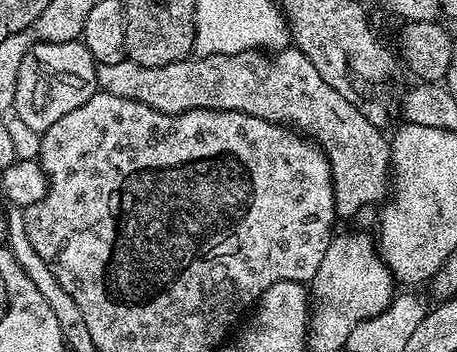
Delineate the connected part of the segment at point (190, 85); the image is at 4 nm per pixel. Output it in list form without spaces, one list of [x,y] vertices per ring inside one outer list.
[[[297,48],[280,49],[274,56],[263,51],[211,54],[208,57],[195,55],[185,61],[169,63],[165,67],[141,67],[141,63],[128,59],[121,63],[99,65],[95,74],[99,80],[98,88],[102,92],[121,95],[121,99],[140,101],[162,113],[219,109],[237,111],[294,127],[300,134],[314,141],[327,157],[331,178],[335,181],[335,212],[340,218],[351,217],[354,213],[361,212],[366,205],[379,200],[382,202],[388,196],[391,177],[391,147],[388,138],[383,138],[379,134],[382,132],[373,123],[369,123],[369,119],[365,119],[365,115],[361,115],[361,111],[357,111],[349,99],[341,99],[341,95],[337,95],[337,91],[333,91],[333,87],[321,79],[321,71],[317,71],[317,67],[313,67],[313,63],[309,63],[309,59]]]

